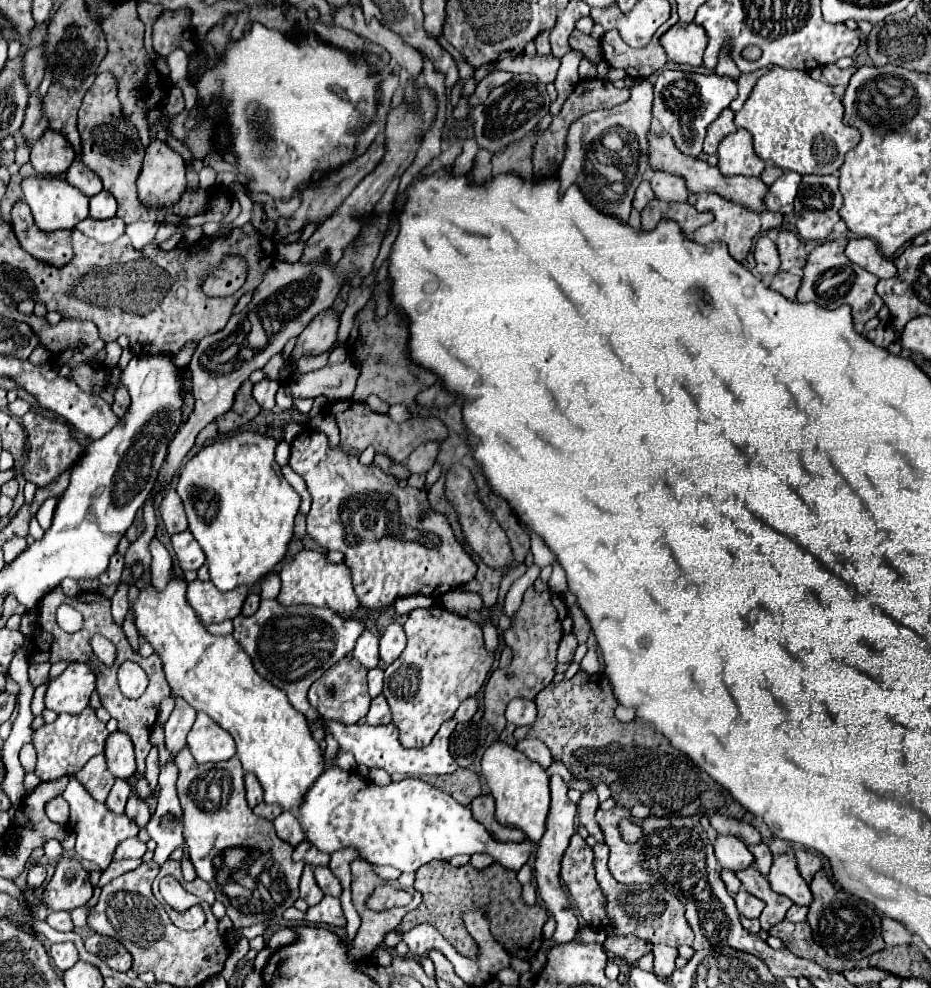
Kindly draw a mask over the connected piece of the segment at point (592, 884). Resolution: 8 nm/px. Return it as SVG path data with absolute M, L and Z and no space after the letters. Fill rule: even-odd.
M574 833L562 859L560 877L564 879L570 897L574 899L586 925L602 929L606 925L606 911L602 891L594 877L592 859L594 859L592 849L578 833Z

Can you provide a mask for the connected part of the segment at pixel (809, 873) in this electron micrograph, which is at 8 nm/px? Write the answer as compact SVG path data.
M798 851L796 861L798 861L798 871L806 883L810 883L814 879L814 875L822 869L820 857L814 853L808 853L808 851Z

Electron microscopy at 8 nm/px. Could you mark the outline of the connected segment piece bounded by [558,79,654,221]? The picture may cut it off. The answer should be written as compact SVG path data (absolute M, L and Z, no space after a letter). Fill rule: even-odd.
M636 79L632 87L632 95L626 103L606 109L606 111L592 111L582 115L570 125L568 141L566 141L566 155L558 169L560 191L564 193L570 185L578 185L586 199L602 213L614 215L622 221L628 221L634 191L640 181L644 181L646 169L650 167L648 161L648 127L652 121L652 83L646 79ZM616 127L622 133L624 149L620 153L612 153L602 147L600 139L604 131Z

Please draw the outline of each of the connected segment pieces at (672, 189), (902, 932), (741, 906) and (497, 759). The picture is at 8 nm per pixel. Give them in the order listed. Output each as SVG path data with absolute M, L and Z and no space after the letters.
M650 171L650 183L658 199L666 201L686 201L690 191L686 189L686 181L680 175L670 175L668 171Z
M888 917L882 919L882 937L888 947L912 943L912 935L906 931L906 927L894 919L888 919Z
M738 891L734 895L734 901L738 907L738 913L744 917L760 917L762 909L764 909L764 903L758 897L750 895L748 891Z
M494 741L482 755L482 775L486 785L496 799L496 819L506 827L522 829L530 841L540 841L544 831L544 819L550 805L550 791L548 791L548 775L544 767L530 761L518 749L506 745L504 741Z

